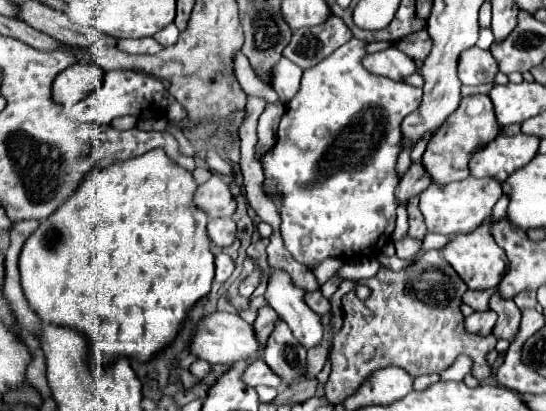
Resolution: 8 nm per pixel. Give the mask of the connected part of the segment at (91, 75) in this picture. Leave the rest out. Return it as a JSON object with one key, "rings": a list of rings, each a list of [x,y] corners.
{"rings":[[[77,62],[61,72],[53,82],[53,98],[61,106],[73,106],[95,92],[105,78],[105,70],[97,64]]]}

